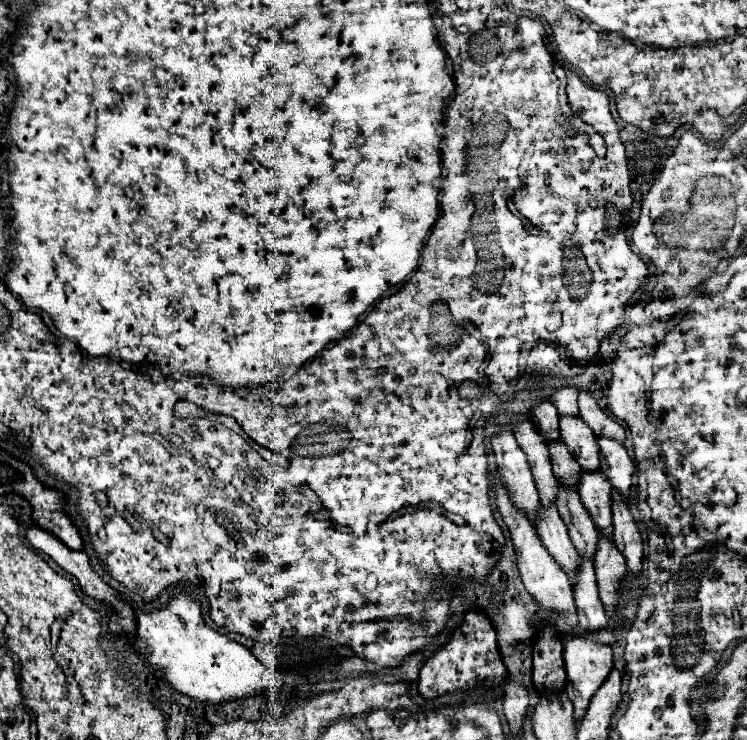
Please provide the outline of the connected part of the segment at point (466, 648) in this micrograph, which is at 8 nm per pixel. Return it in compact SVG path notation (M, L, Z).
M471 608L465 612L463 622L453 630L447 644L439 646L423 664L419 672L419 692L425 698L437 698L445 692L465 690L467 686L475 686L477 682L485 680L487 684L499 684L507 676L507 670L501 662L497 638L493 632L493 624L483 612Z

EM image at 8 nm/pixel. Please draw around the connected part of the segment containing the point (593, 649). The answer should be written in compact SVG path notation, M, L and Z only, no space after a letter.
M565 636L563 658L565 658L565 670L567 670L565 692L569 694L575 706L575 718L579 720L585 714L591 696L597 692L597 688L603 684L609 670L613 668L613 652L611 652L611 646L587 640L585 636Z

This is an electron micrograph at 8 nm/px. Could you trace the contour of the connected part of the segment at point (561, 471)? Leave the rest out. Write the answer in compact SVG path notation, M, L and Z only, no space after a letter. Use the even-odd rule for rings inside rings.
M551 440L551 442L547 442L547 446L549 446L551 464L553 464L553 472L555 472L557 480L561 484L573 484L575 486L579 480L579 474L581 474L581 466L573 458L573 454L565 446L565 442Z

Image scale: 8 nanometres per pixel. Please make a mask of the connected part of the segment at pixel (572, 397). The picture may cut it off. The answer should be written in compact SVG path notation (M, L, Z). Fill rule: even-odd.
M561 386L555 388L551 394L551 402L557 406L559 414L573 414L577 416L577 388L575 386Z

